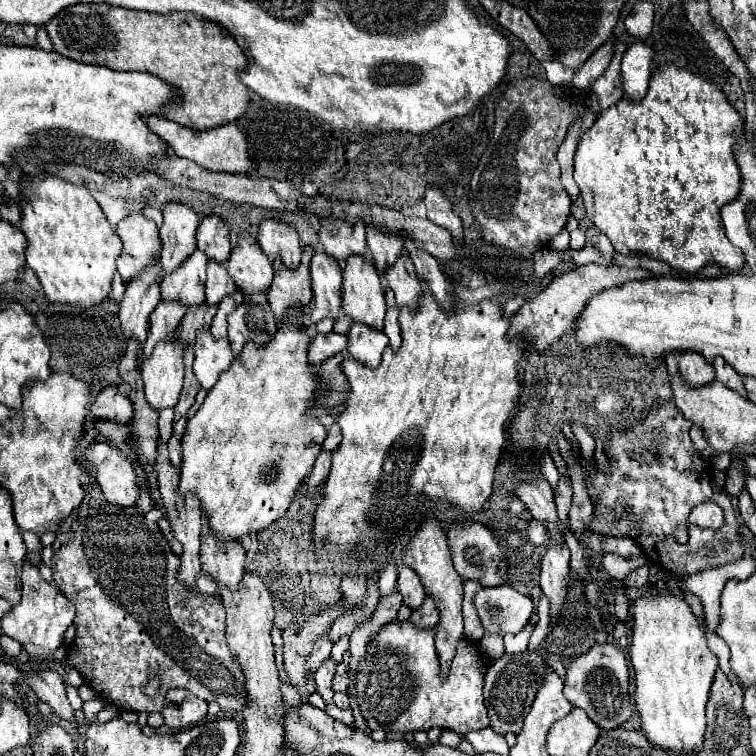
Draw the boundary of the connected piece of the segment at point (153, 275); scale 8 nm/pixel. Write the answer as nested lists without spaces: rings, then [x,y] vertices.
[[[157,260],[155,264],[151,264],[151,268],[145,268],[141,276],[133,276],[133,280],[125,284],[125,296],[119,304],[121,306],[119,310],[121,328],[127,338],[137,336],[141,346],[145,344],[149,314],[161,300],[159,284],[163,276],[165,276],[165,270],[161,268],[161,262]]]

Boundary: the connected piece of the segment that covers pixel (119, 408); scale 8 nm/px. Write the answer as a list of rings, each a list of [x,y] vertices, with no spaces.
[[[109,386],[97,394],[95,402],[91,404],[91,412],[99,420],[107,418],[121,424],[131,424],[133,420],[133,404],[125,394],[117,390],[117,386]]]

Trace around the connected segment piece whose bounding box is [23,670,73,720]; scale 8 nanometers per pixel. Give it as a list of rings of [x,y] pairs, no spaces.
[[[53,670],[27,672],[27,674],[23,674],[23,680],[31,684],[37,698],[47,702],[53,708],[53,712],[57,712],[59,718],[73,720],[73,710],[67,700],[67,694],[65,694],[65,684],[57,672],[53,672]]]

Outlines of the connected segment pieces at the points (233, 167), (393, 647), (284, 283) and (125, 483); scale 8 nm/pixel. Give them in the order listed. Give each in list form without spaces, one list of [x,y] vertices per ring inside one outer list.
[[[145,116],[147,126],[151,128],[151,132],[155,132],[177,156],[193,160],[195,164],[199,164],[205,170],[211,172],[231,172],[231,174],[245,174],[249,170],[253,170],[253,162],[247,156],[249,144],[245,140],[245,132],[241,132],[235,124],[225,124],[225,126],[217,126],[213,130],[191,130],[187,126],[175,124],[171,120],[165,120],[163,116]]]
[[[411,620],[393,624],[385,624],[377,636],[369,642],[369,650],[365,652],[365,660],[357,668],[357,700],[371,730],[385,730],[385,732],[413,732],[413,730],[429,730],[433,726],[453,730],[465,736],[471,730],[481,730],[489,726],[487,708],[483,702],[483,666],[487,656],[479,650],[479,644],[463,636],[459,640],[456,654],[451,662],[451,672],[447,678],[441,678],[439,672],[439,656],[435,650],[435,628],[417,628]]]
[[[307,244],[307,246],[303,246],[301,264],[295,270],[287,268],[283,264],[283,260],[273,260],[275,280],[267,290],[267,298],[269,298],[269,304],[277,318],[281,318],[285,312],[289,312],[289,308],[293,308],[295,304],[307,306],[311,302],[311,298],[313,298],[311,284],[309,284],[311,256],[313,256],[313,246]]]
[[[95,442],[87,448],[87,462],[95,466],[97,482],[111,504],[133,506],[137,502],[137,474],[133,462],[113,446]]]

